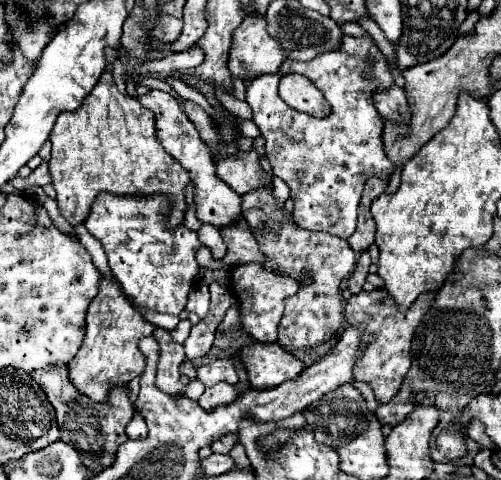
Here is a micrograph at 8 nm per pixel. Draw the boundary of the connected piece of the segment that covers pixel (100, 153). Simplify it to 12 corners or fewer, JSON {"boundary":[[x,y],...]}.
{"boundary":[[102,76],[58,116],[48,164],[58,210],[86,222],[102,192],[164,194],[190,176],[154,112]]}

